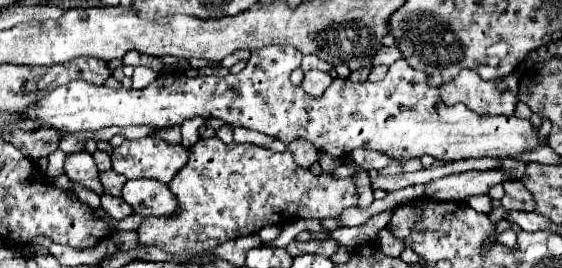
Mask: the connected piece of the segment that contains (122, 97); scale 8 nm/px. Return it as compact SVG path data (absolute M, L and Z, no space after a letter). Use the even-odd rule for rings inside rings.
M272 45L252 51L247 67L237 75L191 79L161 73L143 89L121 87L117 91L87 81L71 81L55 91L41 93L41 99L27 115L63 133L97 131L111 125L173 127L193 117L215 117L231 127L253 129L283 143L307 139L319 153L331 157L345 157L361 147L385 153L397 161L421 159L423 155L439 161L459 161L469 157L515 157L539 147L537 131L527 119L477 115L461 103L453 107L443 105L439 89L431 89L425 73L409 69L405 59L393 63L383 81L353 83L335 79L321 97L305 95L301 87L289 81L291 71L299 65L301 53L293 47Z

